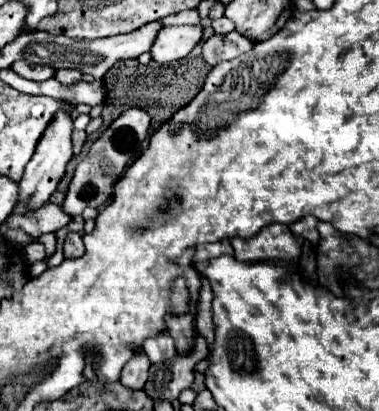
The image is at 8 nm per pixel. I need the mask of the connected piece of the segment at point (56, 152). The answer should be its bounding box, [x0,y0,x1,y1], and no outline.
[19,110,73,206]

